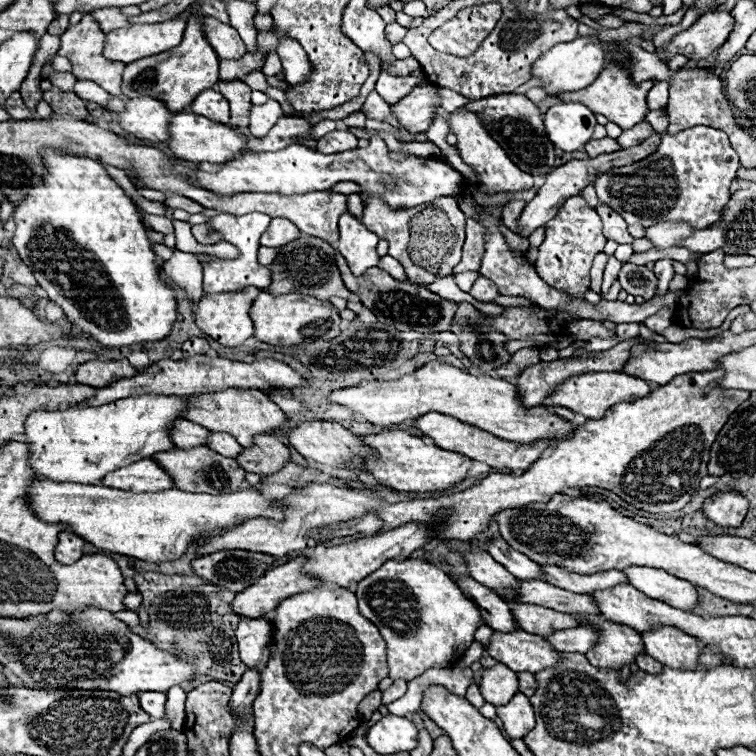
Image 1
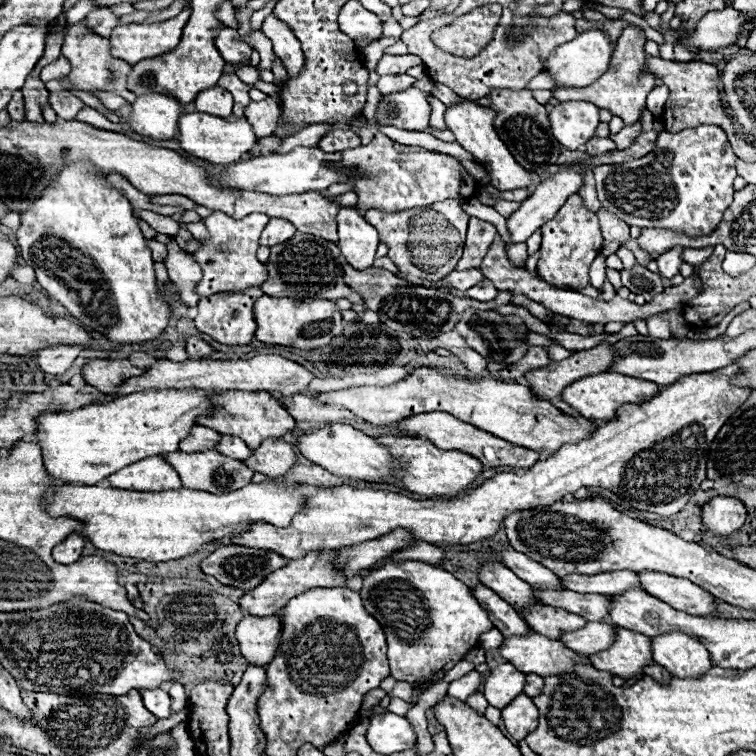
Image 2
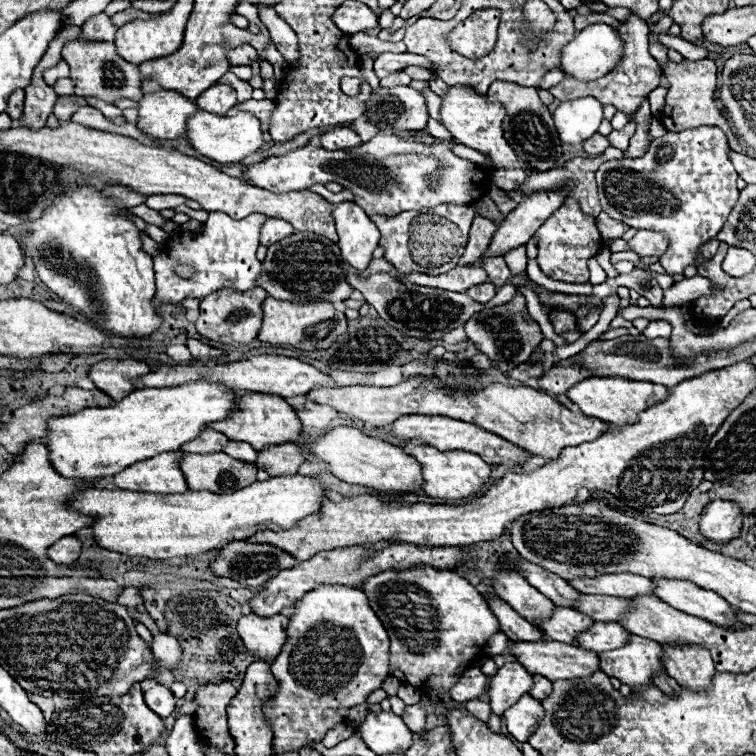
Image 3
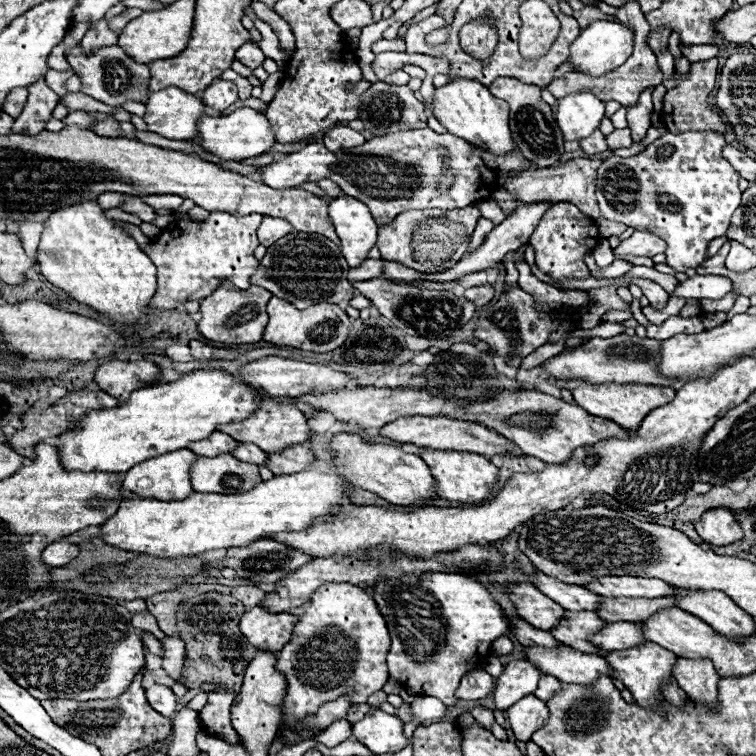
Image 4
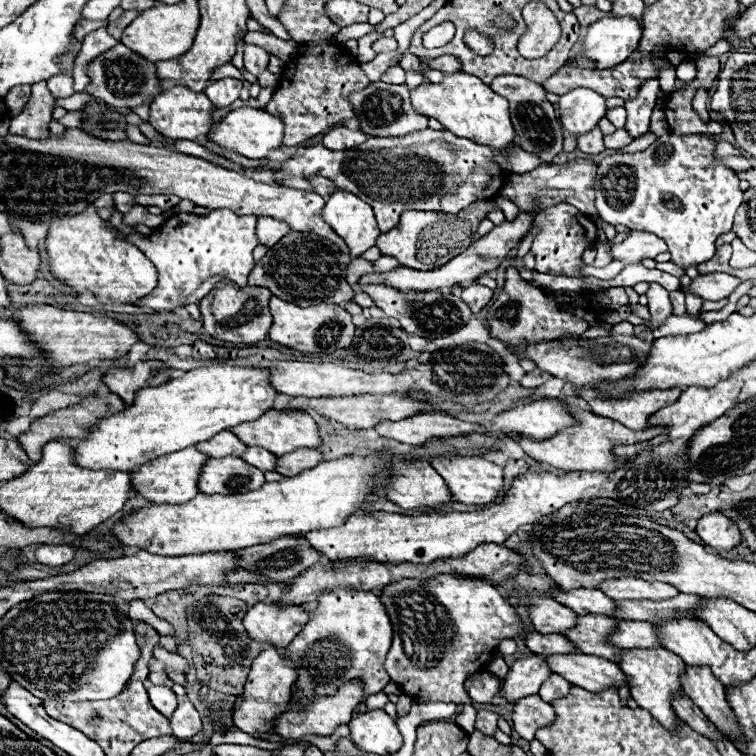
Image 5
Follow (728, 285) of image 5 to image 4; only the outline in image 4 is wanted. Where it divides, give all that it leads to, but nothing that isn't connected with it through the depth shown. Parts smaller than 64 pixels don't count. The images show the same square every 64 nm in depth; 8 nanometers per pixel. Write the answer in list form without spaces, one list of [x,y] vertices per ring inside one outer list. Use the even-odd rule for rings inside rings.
[[[694,276],[688,278],[686,282],[680,282],[676,286],[676,290],[672,292],[674,296],[682,296],[682,298],[724,298],[724,294],[728,294],[732,290],[732,282],[724,276]]]

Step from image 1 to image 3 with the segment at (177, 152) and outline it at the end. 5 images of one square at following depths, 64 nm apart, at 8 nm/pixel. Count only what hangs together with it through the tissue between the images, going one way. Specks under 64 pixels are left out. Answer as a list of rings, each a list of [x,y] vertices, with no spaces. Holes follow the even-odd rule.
[[[200,110],[188,118],[186,140],[190,146],[198,150],[198,154],[208,156],[222,164],[230,164],[230,162],[242,162],[246,156],[258,152],[266,144],[266,132],[262,130],[260,120],[244,110],[240,110],[234,116],[218,116]]]

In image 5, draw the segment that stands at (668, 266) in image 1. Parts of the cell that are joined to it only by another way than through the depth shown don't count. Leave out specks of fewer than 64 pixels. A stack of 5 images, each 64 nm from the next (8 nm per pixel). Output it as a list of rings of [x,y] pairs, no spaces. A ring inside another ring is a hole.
[[[664,134],[660,136],[654,144],[650,144],[646,150],[642,152],[634,152],[634,154],[614,154],[614,156],[606,156],[600,164],[598,164],[598,176],[596,176],[596,182],[594,182],[594,192],[596,192],[596,210],[598,210],[598,216],[610,224],[624,224],[628,226],[630,230],[642,230],[642,232],[652,232],[656,234],[658,238],[662,238],[666,244],[668,244],[668,252],[672,254],[672,262],[682,266],[682,268],[688,268],[688,266],[698,266],[700,262],[706,262],[708,258],[714,256],[716,252],[716,238],[720,234],[726,234],[732,230],[732,220],[734,220],[734,214],[742,202],[742,190],[738,188],[738,178],[734,174],[734,170],[730,170],[728,166],[716,162],[712,158],[714,154],[714,148],[716,148],[716,140],[704,136],[704,134],[684,134],[684,136],[676,136],[676,134]]]

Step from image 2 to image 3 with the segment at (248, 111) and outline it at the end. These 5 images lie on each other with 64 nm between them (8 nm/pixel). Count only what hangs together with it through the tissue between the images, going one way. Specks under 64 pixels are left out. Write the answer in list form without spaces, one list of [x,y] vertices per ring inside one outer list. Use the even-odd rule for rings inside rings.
[[[250,98],[250,100],[242,102],[242,104],[234,104],[234,108],[236,110],[248,110],[248,112],[252,112],[256,118],[262,120],[262,128],[268,130],[268,118],[270,118],[270,114],[274,110],[274,100],[252,100]]]

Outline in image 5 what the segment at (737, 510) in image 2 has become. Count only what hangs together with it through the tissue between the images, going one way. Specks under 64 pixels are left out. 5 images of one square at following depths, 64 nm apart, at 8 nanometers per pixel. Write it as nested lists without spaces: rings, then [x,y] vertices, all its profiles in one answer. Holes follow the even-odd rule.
[[[704,514],[698,520],[696,532],[706,546],[716,550],[732,550],[742,540],[738,526],[724,514]]]

